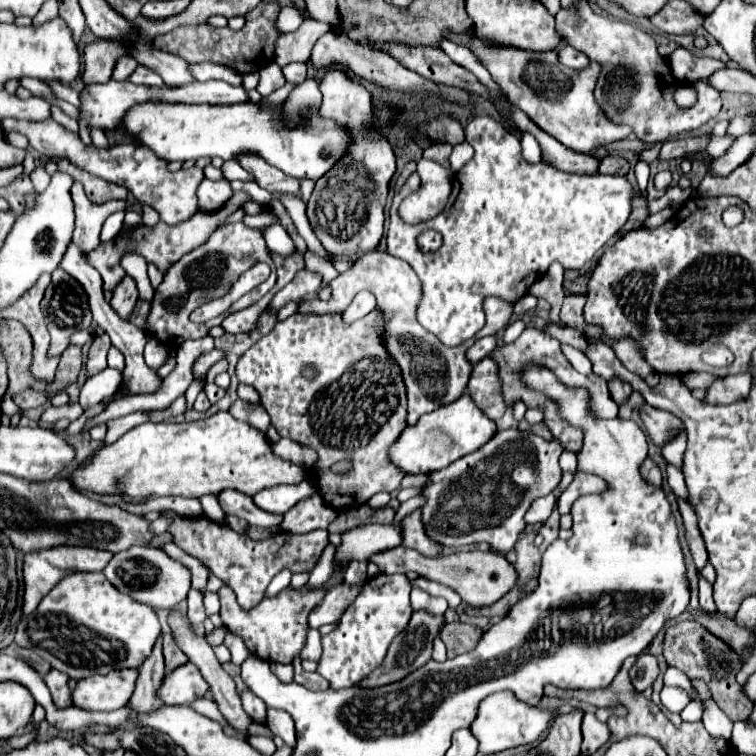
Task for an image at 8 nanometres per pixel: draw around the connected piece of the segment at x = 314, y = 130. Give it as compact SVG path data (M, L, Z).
M137 103L125 111L121 133L133 141L141 141L157 157L169 161L187 161L199 157L235 159L239 153L257 153L269 165L281 169L295 179L313 179L329 171L341 159L347 147L345 131L321 115L309 123L289 129L279 117L281 107L259 109L259 103L241 105L211 105L211 103Z

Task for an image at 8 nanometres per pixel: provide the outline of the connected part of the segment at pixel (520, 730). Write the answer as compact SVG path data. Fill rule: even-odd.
M501 691L501 693L495 693L495 695L487 695L479 703L477 717L475 717L475 721L473 721L473 725L469 729L479 741L479 753L491 755L491 753L497 753L497 751L505 751L505 749L511 749L511 747L533 743L549 727L553 717L574 710L575 708L568 704L562 704L553 711L531 707L531 705L519 701L513 693Z

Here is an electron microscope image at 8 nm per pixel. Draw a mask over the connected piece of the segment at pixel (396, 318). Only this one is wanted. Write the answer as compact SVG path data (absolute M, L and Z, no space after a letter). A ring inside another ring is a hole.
M381 249L369 251L361 255L345 273L335 277L329 285L329 301L305 299L299 303L299 313L343 313L359 291L367 289L375 295L377 309L381 309L381 313L389 317L389 337L385 337L385 349L389 349L389 355L397 361L407 387L409 425L415 425L423 413L437 409L441 403L453 403L465 393L465 385L471 375L471 363L465 359L467 343L459 347L447 347L417 323L415 307L421 297L421 283L415 277L413 269L409 269L407 261L401 261L399 257L393 257Z

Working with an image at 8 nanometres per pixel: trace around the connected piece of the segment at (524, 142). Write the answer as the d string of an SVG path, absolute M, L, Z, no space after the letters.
M521 133L521 155L525 157L525 161L529 163L537 163L541 161L541 149L539 149L539 143L535 141L533 135L529 133Z

